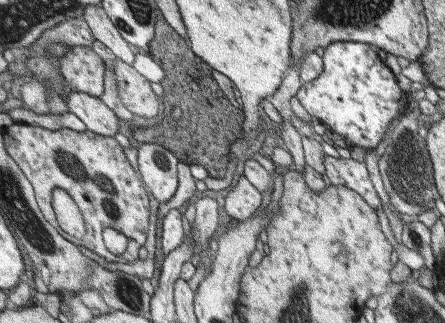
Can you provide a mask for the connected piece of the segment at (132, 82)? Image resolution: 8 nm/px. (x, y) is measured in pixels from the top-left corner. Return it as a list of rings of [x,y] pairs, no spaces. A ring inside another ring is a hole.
[[[116,58],[113,73],[117,77],[118,93],[123,105],[143,118],[157,117],[161,111],[161,96],[151,89],[151,81],[133,65]]]

